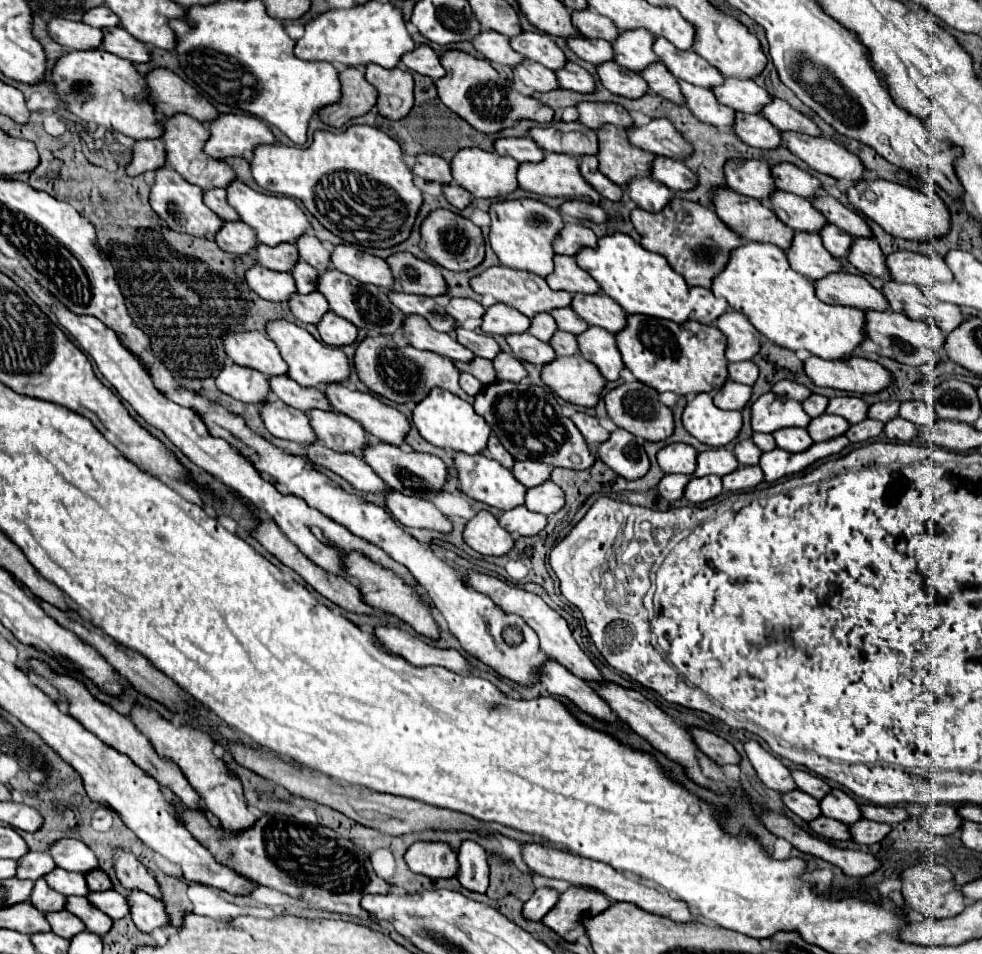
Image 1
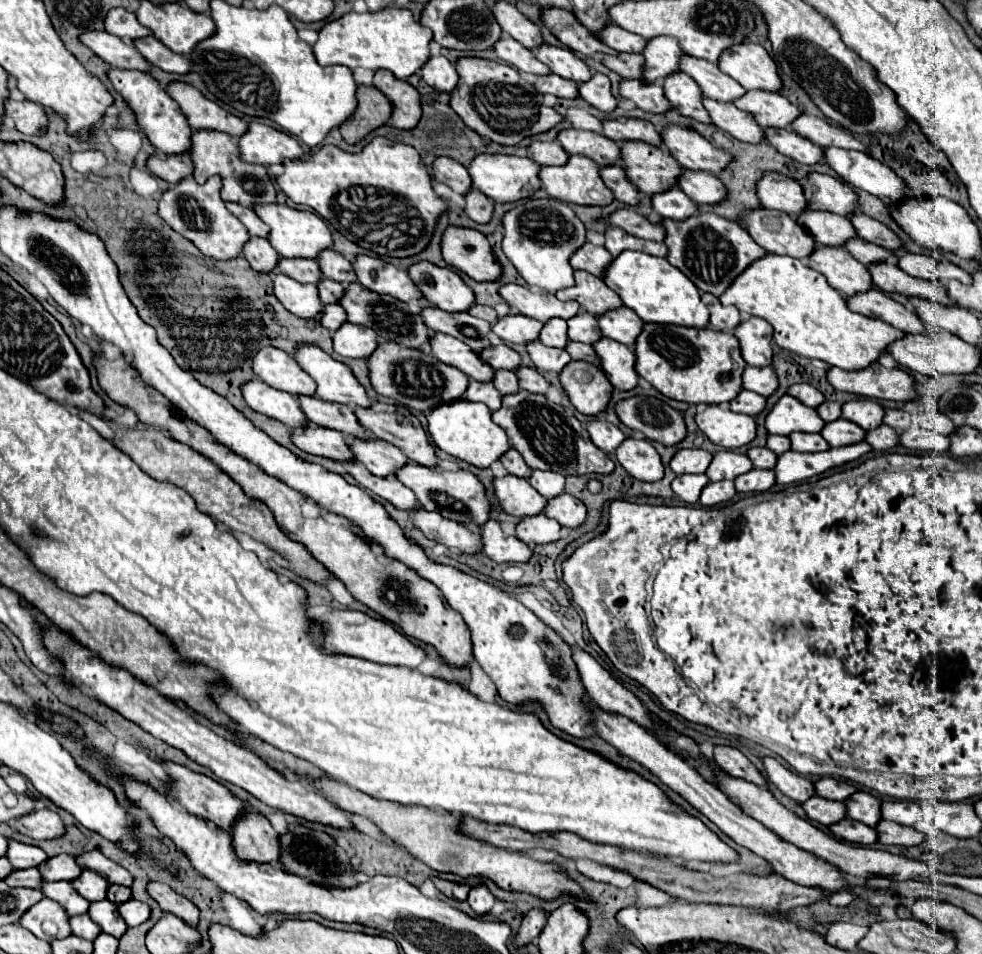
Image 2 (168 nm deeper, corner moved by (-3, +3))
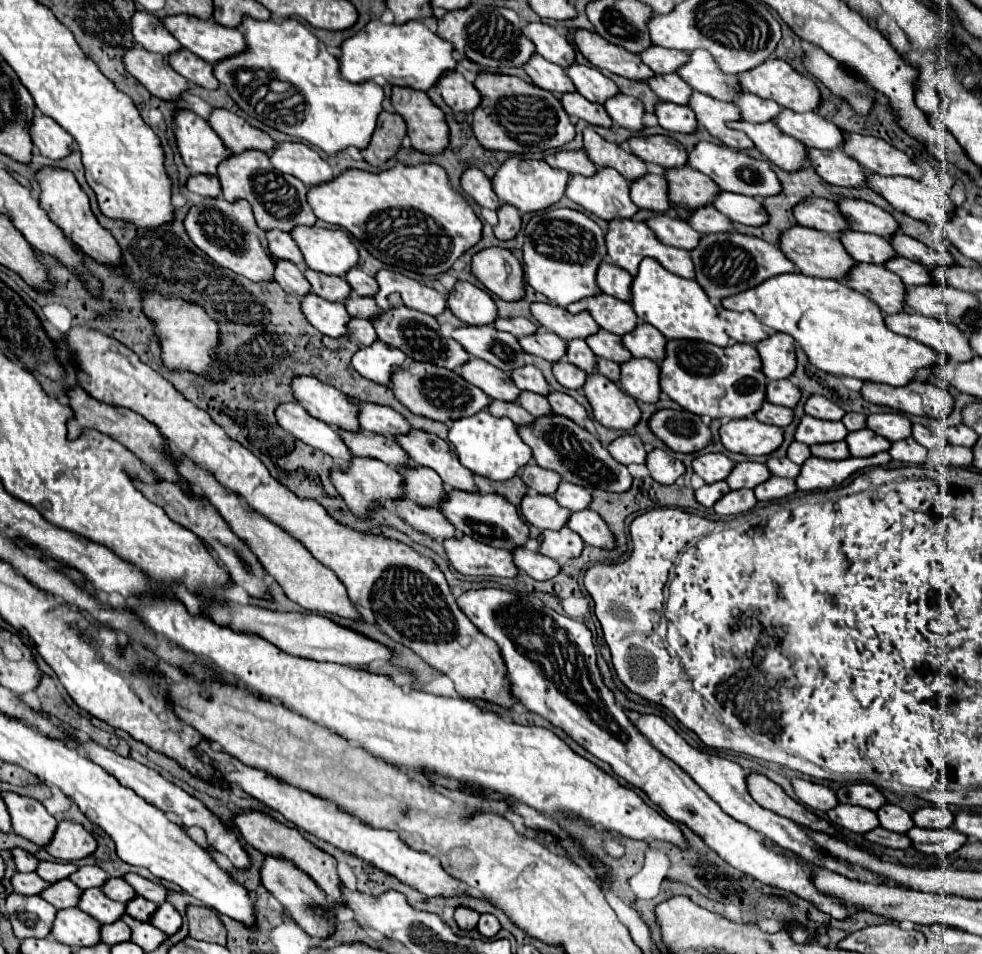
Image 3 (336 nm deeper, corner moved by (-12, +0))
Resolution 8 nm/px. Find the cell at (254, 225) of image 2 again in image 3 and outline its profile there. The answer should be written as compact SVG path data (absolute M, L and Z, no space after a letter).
M266 231L268 245L270 245L270 255L276 259L288 259L292 263L302 263L302 253L290 233L286 231Z

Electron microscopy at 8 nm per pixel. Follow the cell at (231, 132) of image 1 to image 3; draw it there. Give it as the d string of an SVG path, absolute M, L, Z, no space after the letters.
M276 143L276 149L270 151L268 157L278 171L298 177L306 187L330 181L334 177L330 165L304 143Z

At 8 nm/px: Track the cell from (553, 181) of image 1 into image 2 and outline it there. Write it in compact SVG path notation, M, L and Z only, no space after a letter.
M571 156L565 166L541 168L543 190L551 198L581 206L609 206L615 196L603 184L599 166L587 156Z

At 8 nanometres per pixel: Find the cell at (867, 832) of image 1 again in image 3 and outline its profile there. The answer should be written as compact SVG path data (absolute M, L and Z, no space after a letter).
M912 827L910 831L906 831L906 837L912 841L912 847L916 851L922 851L928 855L950 855L966 843L966 835L962 835L952 827L942 831Z

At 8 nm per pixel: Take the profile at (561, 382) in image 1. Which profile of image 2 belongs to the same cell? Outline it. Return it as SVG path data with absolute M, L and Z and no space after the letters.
M571 362L559 378L577 412L597 416L607 410L613 386L595 364Z

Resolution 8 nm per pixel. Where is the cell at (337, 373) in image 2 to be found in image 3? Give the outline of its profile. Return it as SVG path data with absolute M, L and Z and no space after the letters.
M358 403L358 421L366 433L380 433L394 437L396 433L406 433L410 425L392 407L378 403Z

